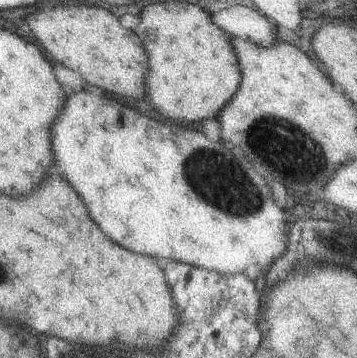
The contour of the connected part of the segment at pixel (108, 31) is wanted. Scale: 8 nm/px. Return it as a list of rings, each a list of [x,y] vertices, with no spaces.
[[[53,6],[51,10],[41,10],[29,14],[25,18],[27,30],[33,33],[35,41],[41,50],[45,50],[53,60],[61,62],[81,74],[83,80],[101,88],[104,94],[129,96],[129,98],[143,99],[143,76],[149,70],[149,60],[145,48],[137,40],[137,36],[129,30],[121,28],[117,18],[109,10],[97,6]]]

